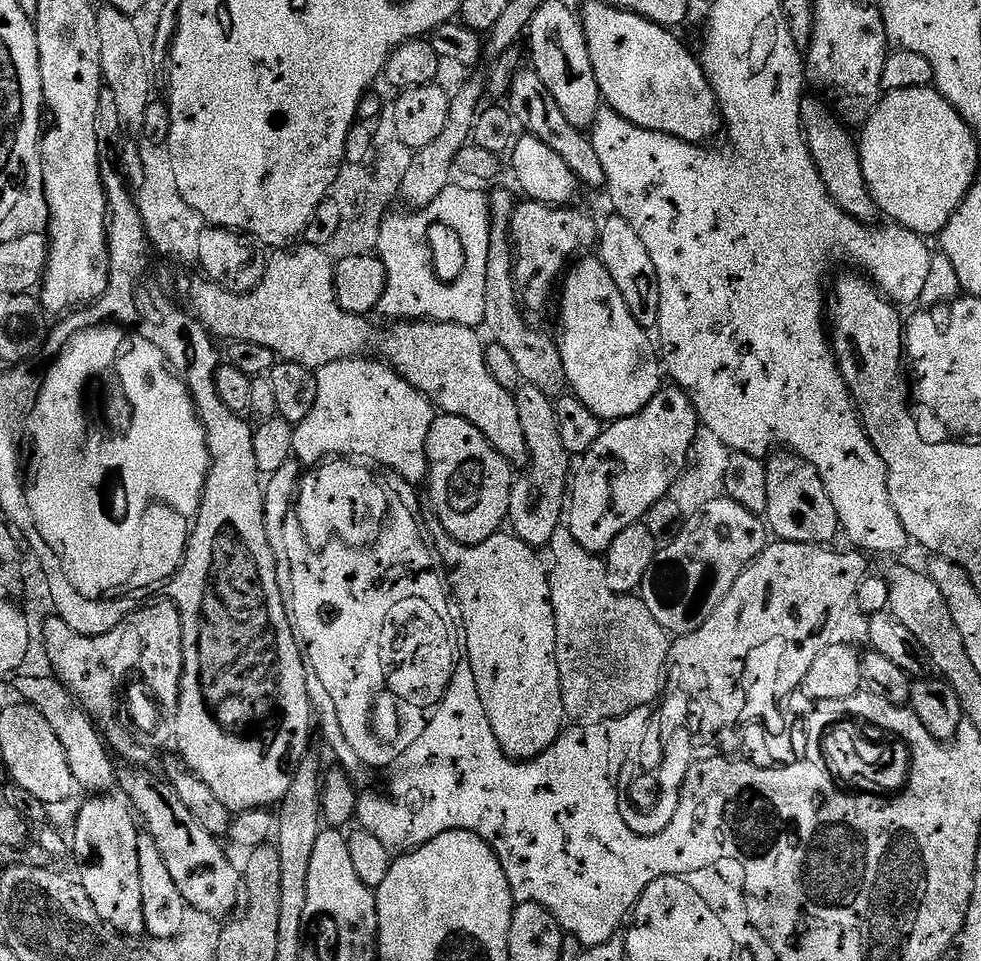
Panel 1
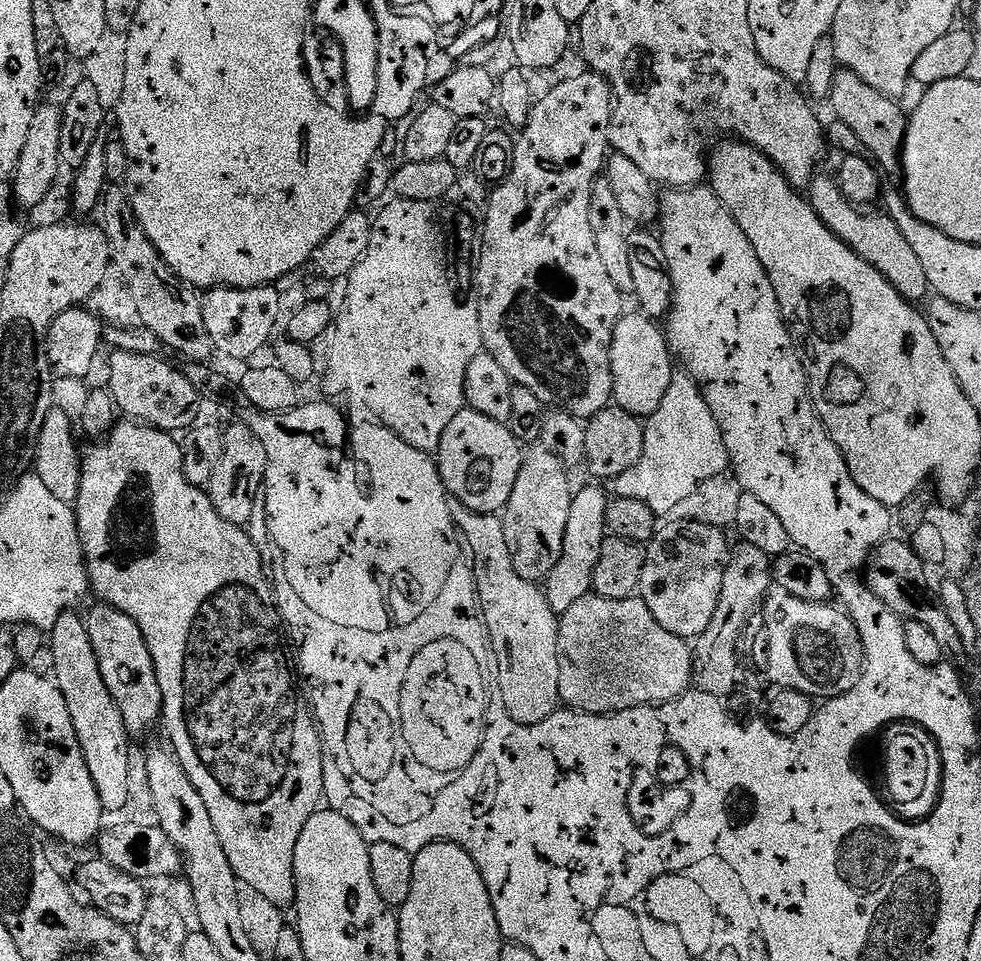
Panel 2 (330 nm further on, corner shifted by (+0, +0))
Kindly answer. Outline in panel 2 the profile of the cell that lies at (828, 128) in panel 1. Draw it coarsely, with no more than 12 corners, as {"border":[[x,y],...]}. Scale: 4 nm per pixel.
{"border":[[831,175],[806,196],[827,228],[905,300],[926,273],[883,211],[851,204]]}

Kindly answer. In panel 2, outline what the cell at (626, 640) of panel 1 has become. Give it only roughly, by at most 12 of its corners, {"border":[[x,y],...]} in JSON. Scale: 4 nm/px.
{"border":[[639,598],[560,617],[558,690],[609,716],[693,687],[692,648]]}

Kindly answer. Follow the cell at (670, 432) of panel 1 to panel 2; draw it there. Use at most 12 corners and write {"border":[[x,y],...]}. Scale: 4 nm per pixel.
{"border":[[575,493],[542,591],[557,614],[592,592],[609,497]]}

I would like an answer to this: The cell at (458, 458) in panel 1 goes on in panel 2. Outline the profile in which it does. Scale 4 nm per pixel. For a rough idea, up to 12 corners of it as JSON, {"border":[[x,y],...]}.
{"border":[[467,406],[438,453],[447,495],[503,513],[522,445]]}

